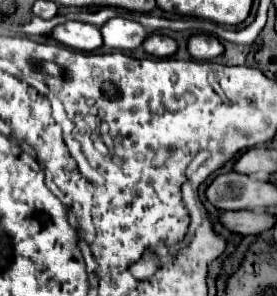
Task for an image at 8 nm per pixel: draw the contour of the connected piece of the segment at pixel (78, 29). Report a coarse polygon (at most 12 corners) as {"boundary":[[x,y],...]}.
{"boundary":[[79,21],[57,25],[51,37],[65,47],[103,47],[99,27]]}

